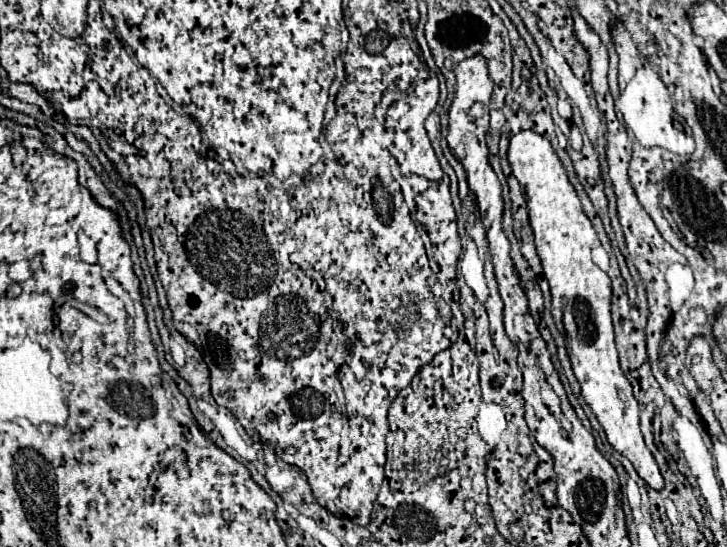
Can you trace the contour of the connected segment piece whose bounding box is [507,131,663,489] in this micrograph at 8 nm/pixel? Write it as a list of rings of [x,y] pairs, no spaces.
[[[519,131],[517,135],[513,135],[509,139],[507,161],[527,197],[529,223],[531,223],[531,229],[535,235],[537,255],[543,265],[543,275],[551,287],[553,319],[558,322],[561,333],[567,335],[567,353],[569,353],[569,359],[573,365],[573,373],[581,385],[581,395],[587,401],[587,405],[591,407],[591,411],[595,413],[601,427],[605,429],[607,441],[613,445],[613,449],[619,451],[621,455],[625,455],[633,463],[635,471],[639,473],[639,477],[643,481],[647,481],[649,487],[663,489],[663,477],[659,473],[659,467],[657,467],[651,451],[643,443],[643,435],[639,429],[639,407],[633,397],[631,383],[623,375],[623,371],[619,367],[619,359],[617,359],[617,349],[615,349],[615,341],[613,341],[613,323],[611,323],[611,311],[609,311],[611,309],[611,279],[591,261],[591,249],[593,249],[595,241],[597,241],[597,245],[601,245],[595,235],[595,229],[593,229],[591,221],[587,219],[587,215],[583,213],[581,201],[579,201],[573,185],[567,179],[565,167],[561,165],[557,153],[553,151],[551,143],[543,135],[537,135],[535,131]]]

